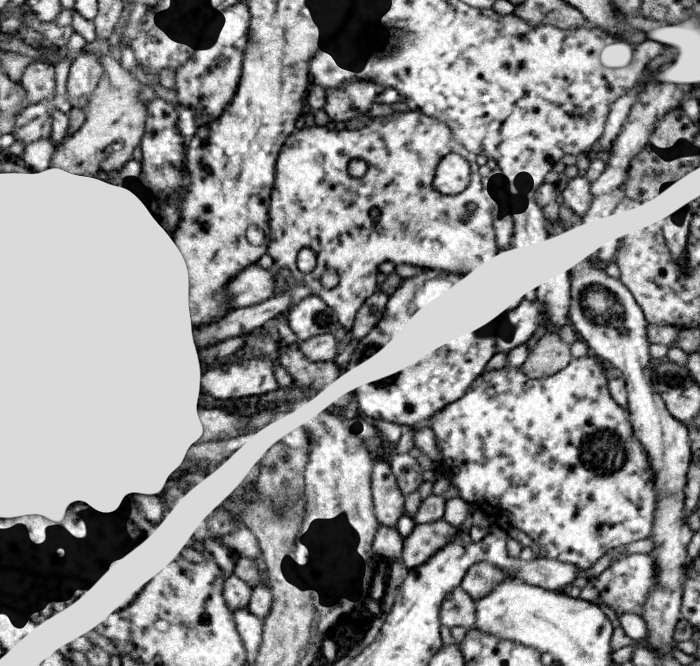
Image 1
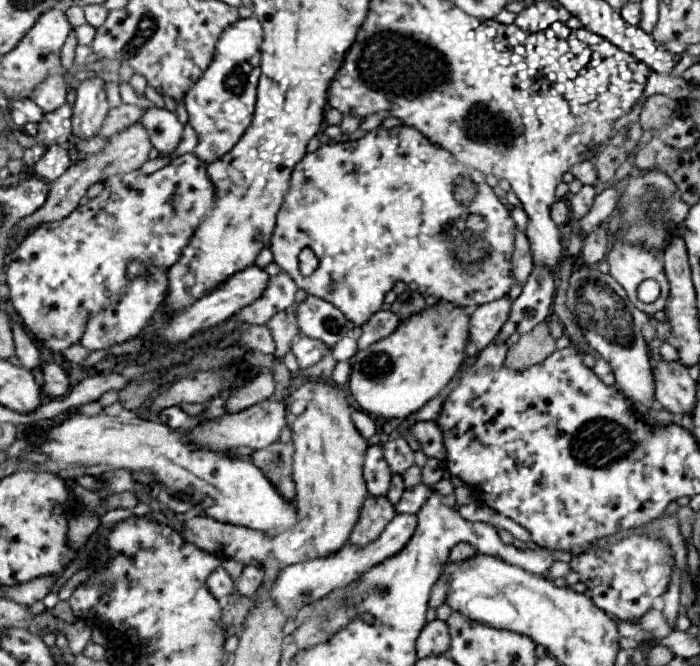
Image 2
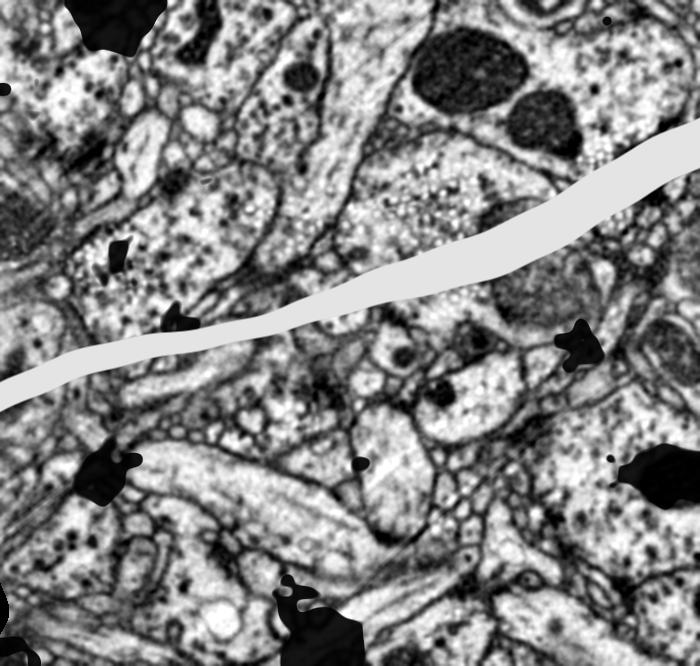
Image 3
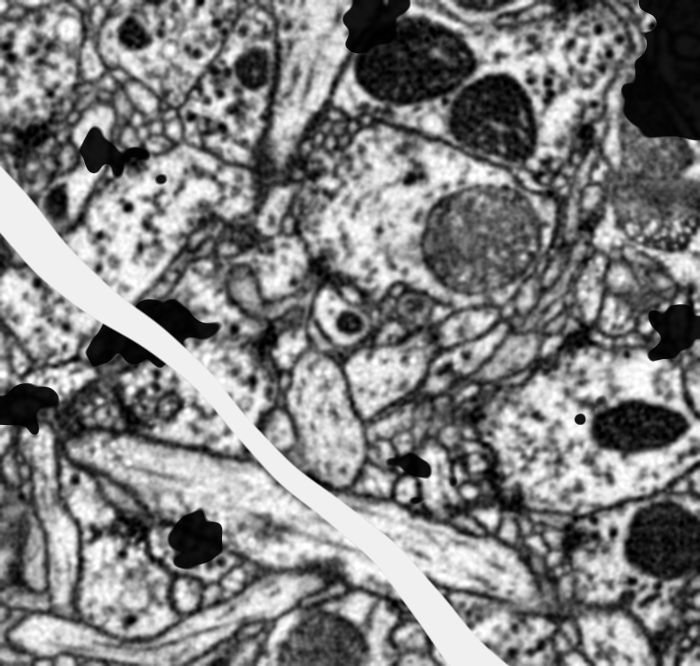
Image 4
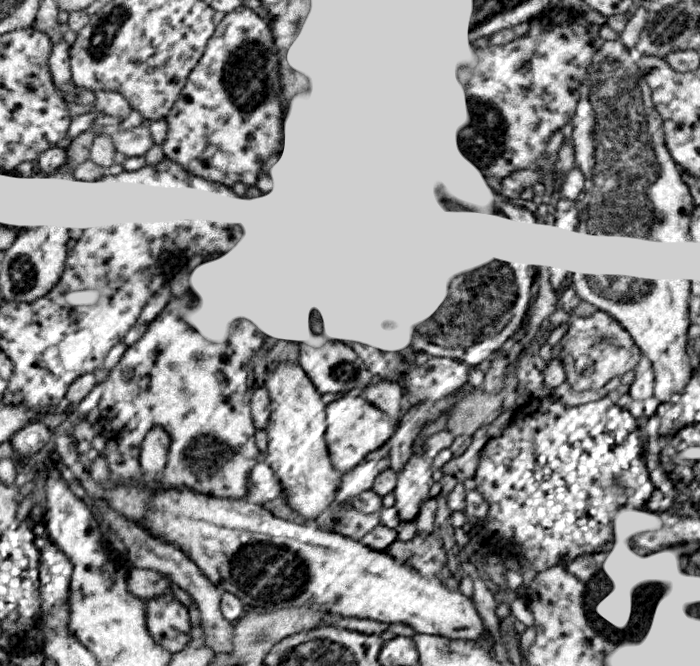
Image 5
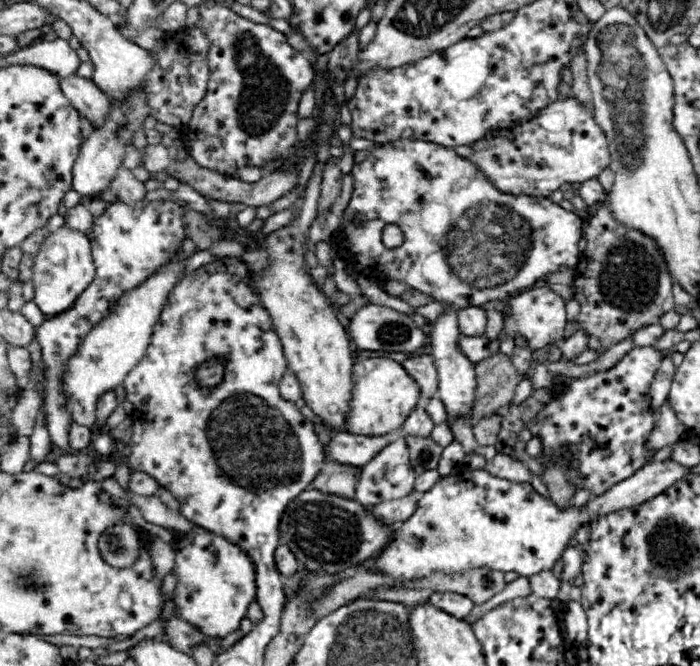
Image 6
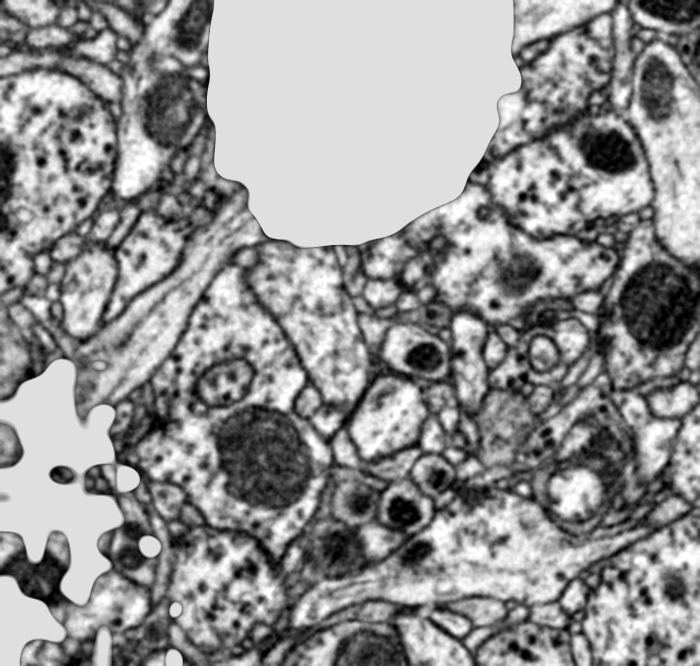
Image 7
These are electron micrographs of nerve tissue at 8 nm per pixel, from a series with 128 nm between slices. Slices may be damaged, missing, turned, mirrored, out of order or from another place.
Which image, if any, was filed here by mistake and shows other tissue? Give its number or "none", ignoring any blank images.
none

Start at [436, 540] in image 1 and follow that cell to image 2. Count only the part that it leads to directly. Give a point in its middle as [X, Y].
[300, 585]

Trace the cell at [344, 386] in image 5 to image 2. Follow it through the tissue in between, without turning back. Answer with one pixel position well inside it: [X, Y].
[318, 319]

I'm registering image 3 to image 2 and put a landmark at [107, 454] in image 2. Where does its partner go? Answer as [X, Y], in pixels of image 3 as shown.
[175, 482]

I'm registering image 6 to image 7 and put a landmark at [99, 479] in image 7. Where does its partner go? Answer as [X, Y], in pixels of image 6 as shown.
[88, 479]

